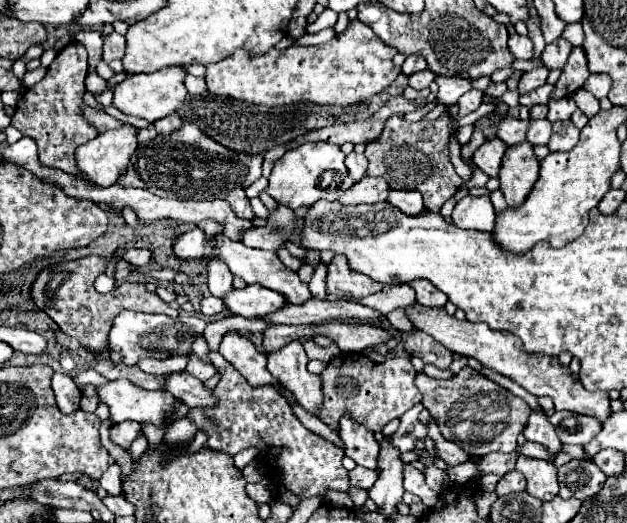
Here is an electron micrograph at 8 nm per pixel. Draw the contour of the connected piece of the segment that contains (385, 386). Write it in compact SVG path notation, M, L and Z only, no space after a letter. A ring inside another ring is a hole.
M339 354L319 374L323 402L319 418L327 426L339 430L339 418L349 414L355 422L367 426L371 432L379 432L393 418L401 418L409 408L421 402L421 394L415 386L415 368L409 356L385 358L377 364L365 354Z

